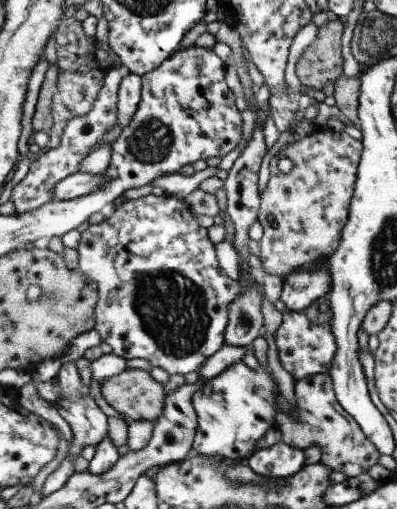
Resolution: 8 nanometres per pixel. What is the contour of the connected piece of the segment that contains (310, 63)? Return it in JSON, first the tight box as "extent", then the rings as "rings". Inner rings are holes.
{"extent":[296,19,345,90],"rings":[[[334,19],[319,27],[316,38],[296,63],[296,74],[301,84],[320,90],[343,74],[341,42],[345,28],[344,19]]]}

